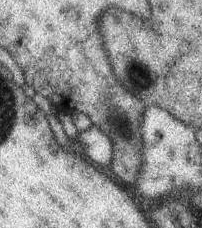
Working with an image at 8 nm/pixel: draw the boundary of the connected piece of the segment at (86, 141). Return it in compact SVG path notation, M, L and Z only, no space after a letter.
M94 124L85 131L78 132L73 142L80 147L78 153L84 153L92 163L109 163L112 159L112 142Z

